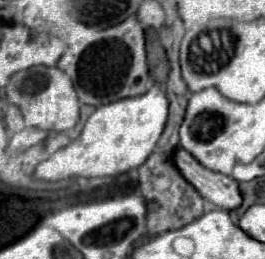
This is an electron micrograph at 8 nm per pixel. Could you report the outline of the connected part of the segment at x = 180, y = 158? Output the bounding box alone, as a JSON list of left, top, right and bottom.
[170,147,242,211]

